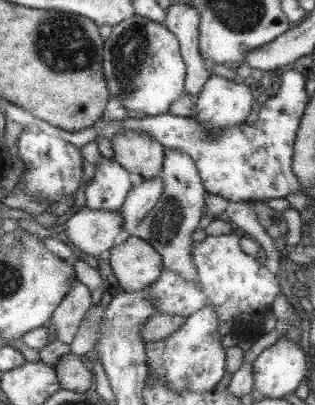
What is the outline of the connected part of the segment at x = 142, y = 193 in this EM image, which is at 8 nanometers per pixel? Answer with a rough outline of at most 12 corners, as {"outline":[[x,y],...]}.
{"outline":[[160,176],[136,180],[120,210],[123,230],[139,226],[159,201]]}

